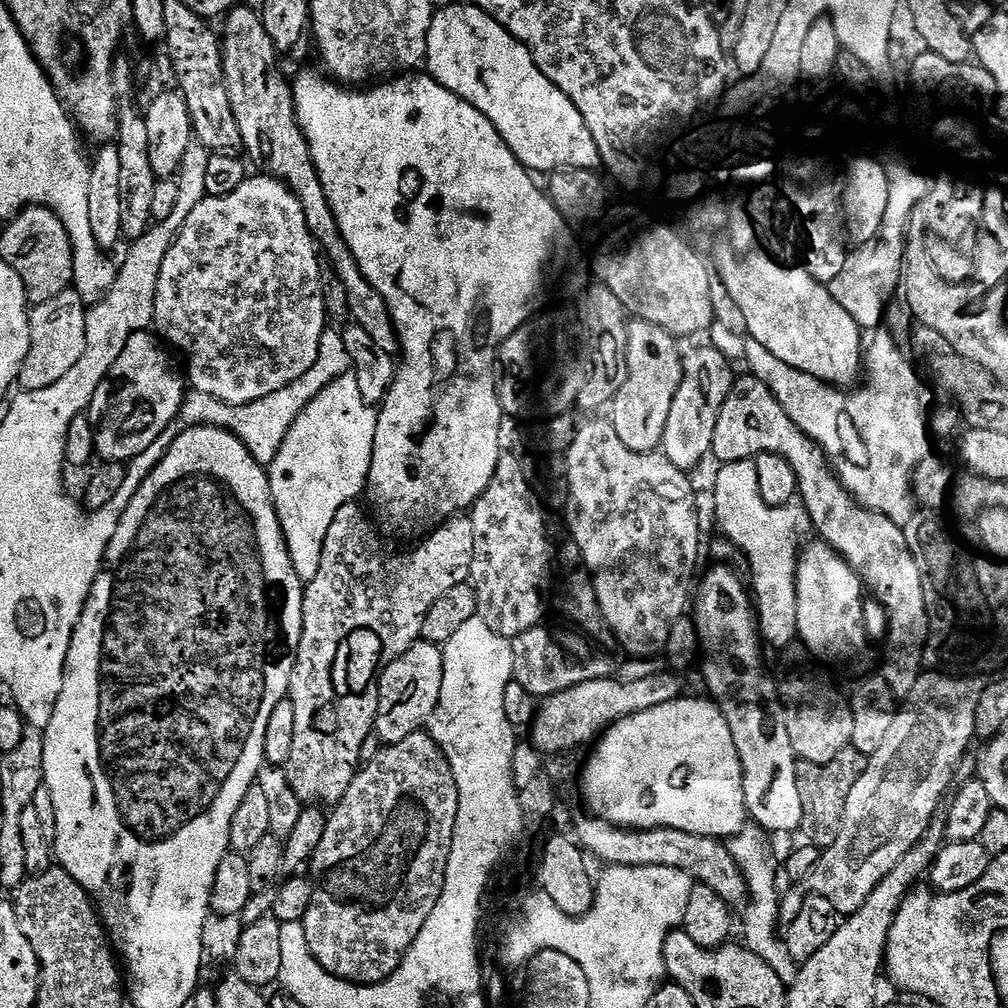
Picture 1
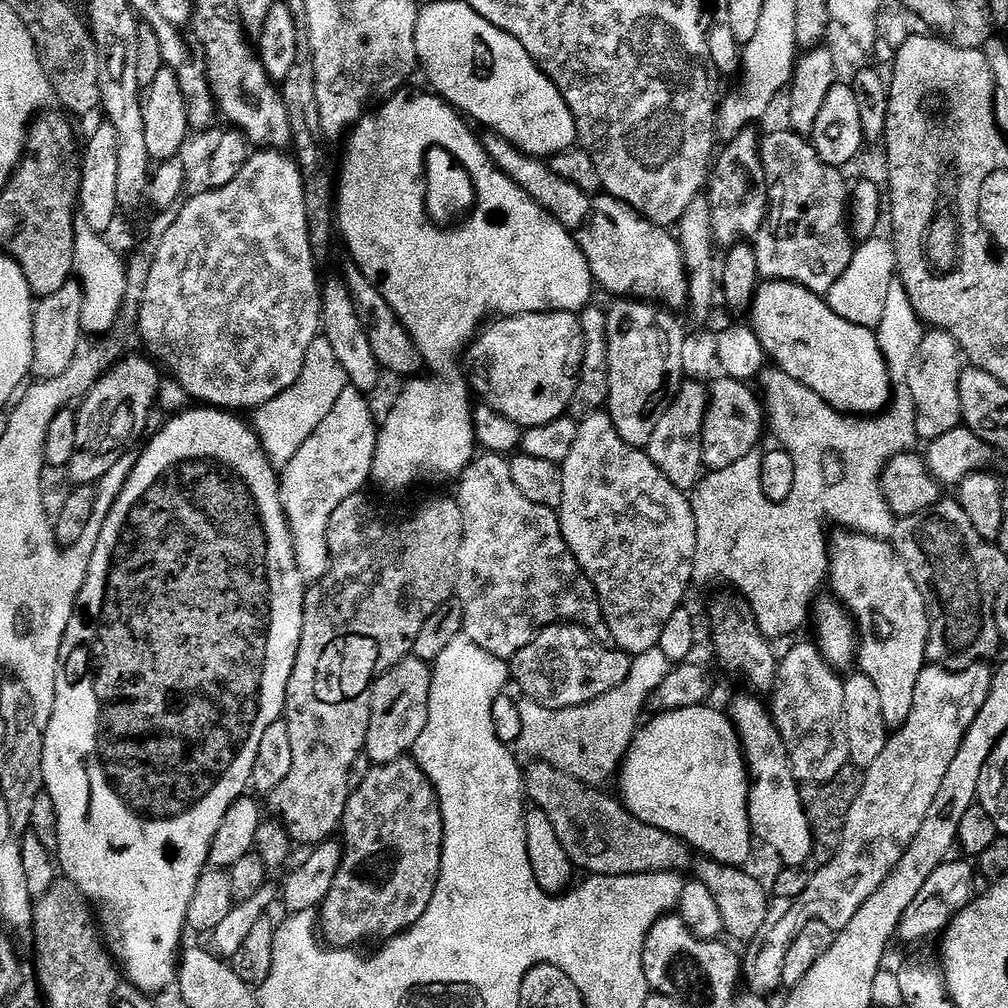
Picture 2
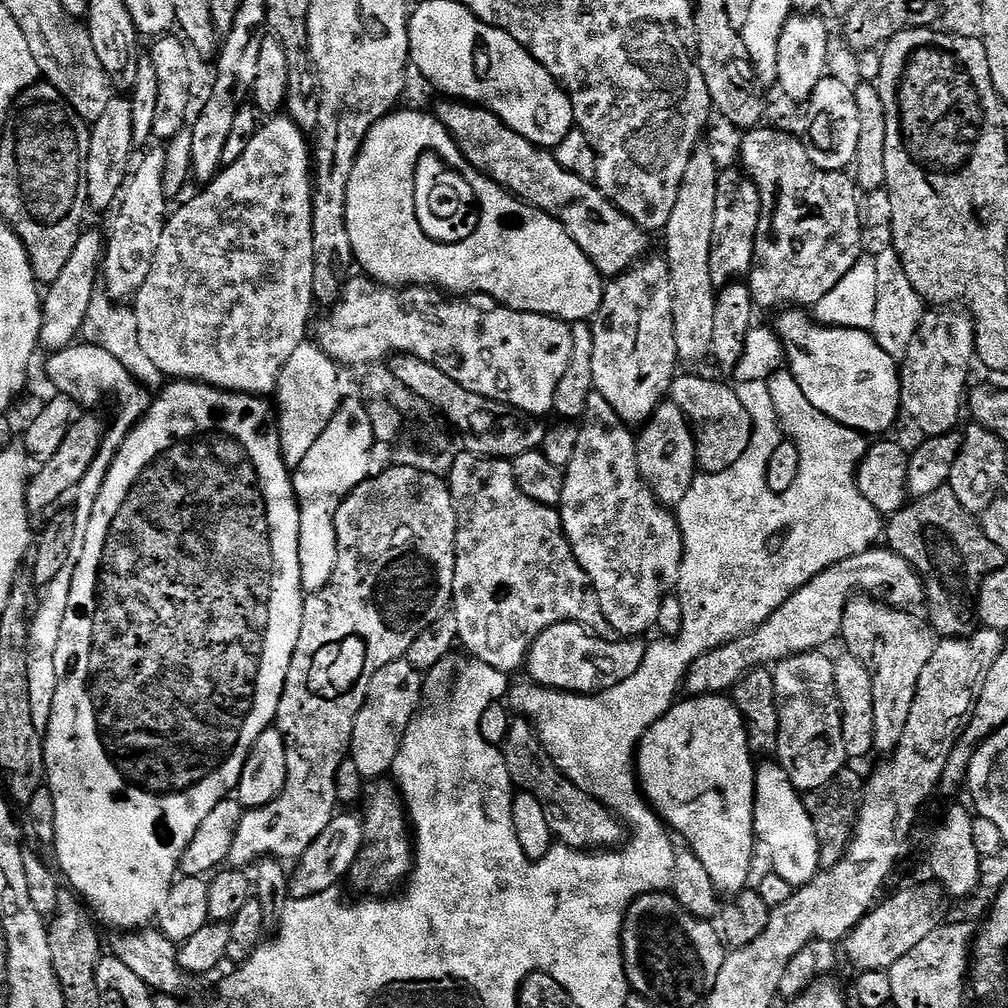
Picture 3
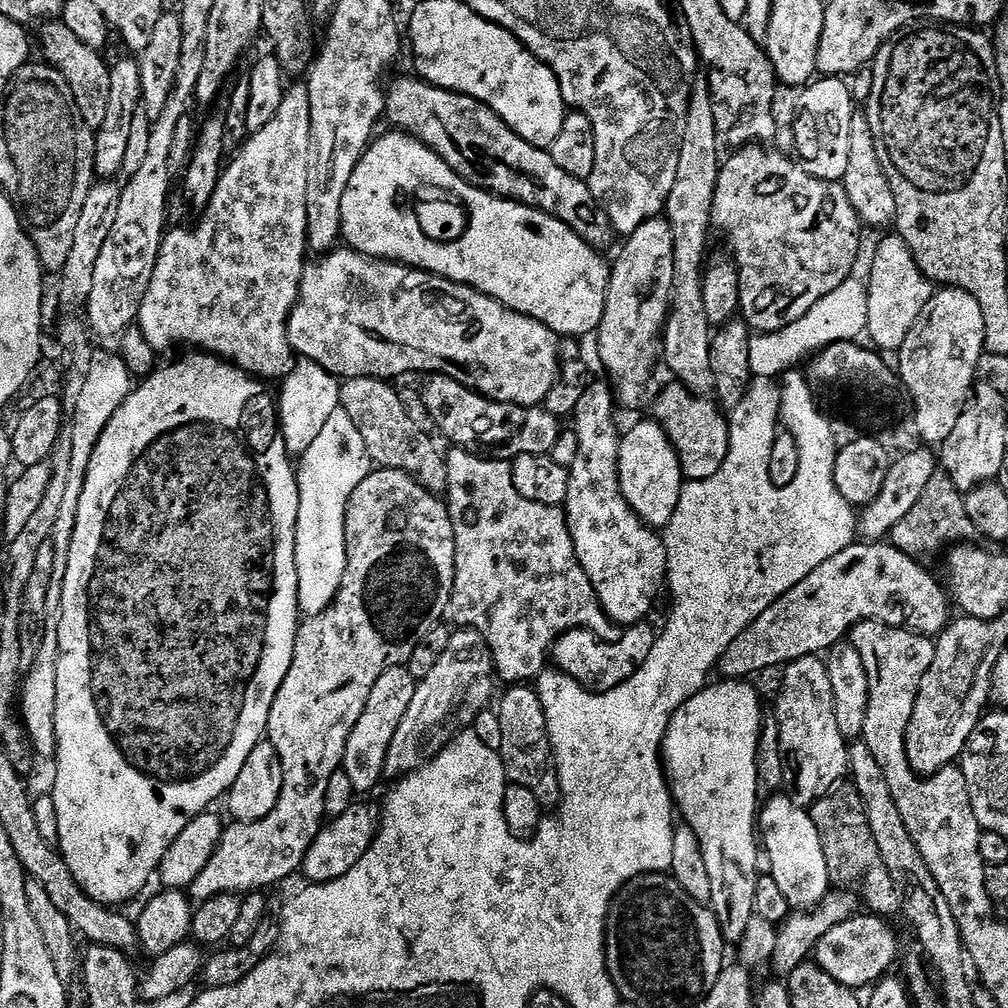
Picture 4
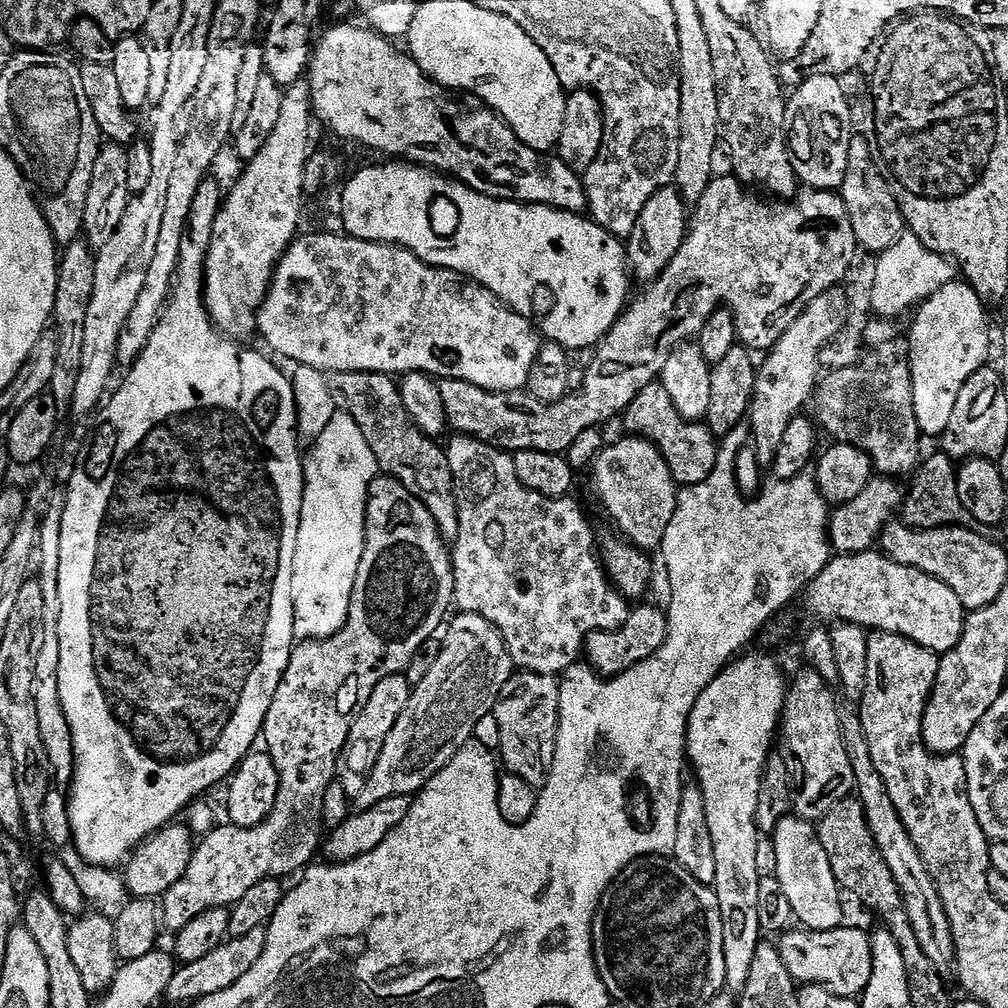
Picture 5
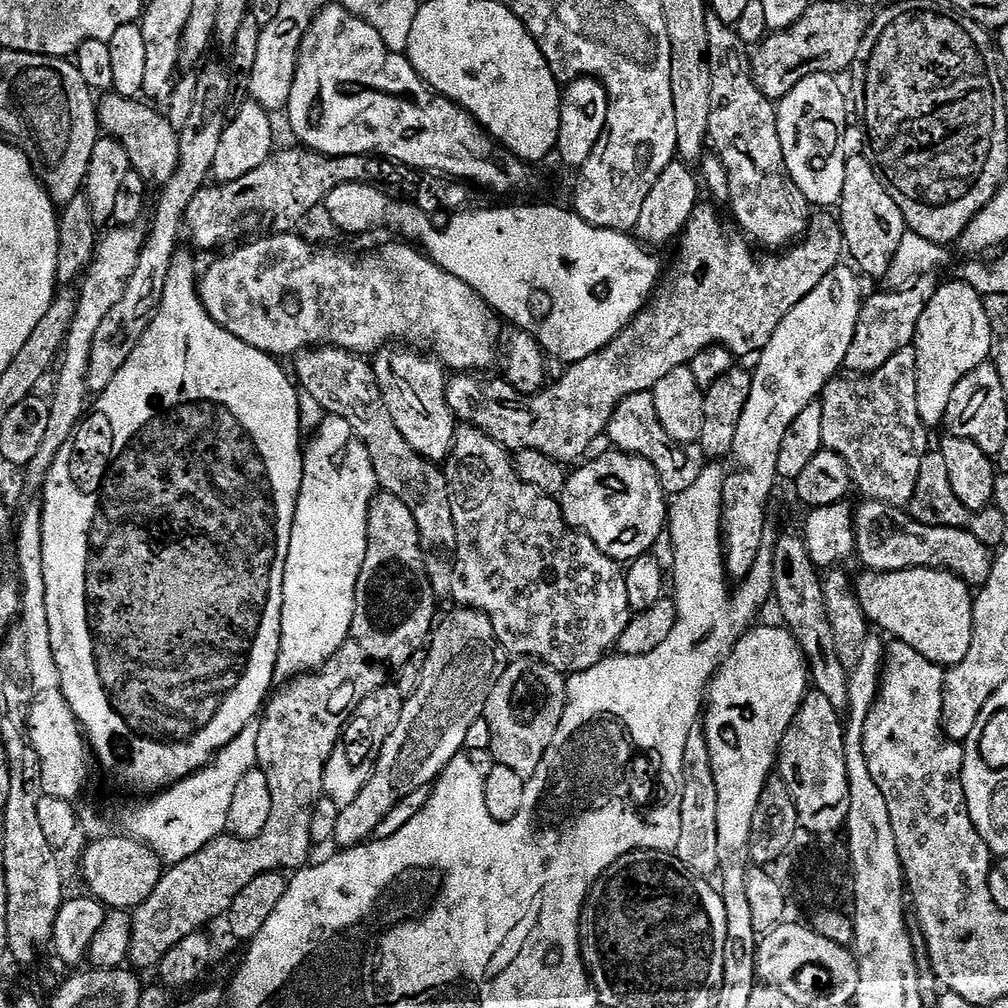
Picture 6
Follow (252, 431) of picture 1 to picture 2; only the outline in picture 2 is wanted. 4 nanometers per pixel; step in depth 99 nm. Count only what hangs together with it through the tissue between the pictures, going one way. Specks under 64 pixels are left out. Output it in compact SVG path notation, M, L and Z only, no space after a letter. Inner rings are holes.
M323 336L316 337L311 343L311 350L306 356L298 382L253 413L252 425L274 468L283 469L292 460L306 438L325 420L326 414L332 412L342 390L347 386L345 370L338 362L338 356L329 340Z

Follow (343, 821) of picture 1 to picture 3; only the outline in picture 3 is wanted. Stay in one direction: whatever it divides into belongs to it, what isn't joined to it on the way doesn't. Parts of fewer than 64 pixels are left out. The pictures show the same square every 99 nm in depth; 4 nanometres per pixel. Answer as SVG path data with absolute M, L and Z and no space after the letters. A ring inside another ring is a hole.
M384 778L367 785L363 806L364 848L353 862L350 881L360 894L384 898L395 893L412 874L414 840L410 835L410 821L399 788Z

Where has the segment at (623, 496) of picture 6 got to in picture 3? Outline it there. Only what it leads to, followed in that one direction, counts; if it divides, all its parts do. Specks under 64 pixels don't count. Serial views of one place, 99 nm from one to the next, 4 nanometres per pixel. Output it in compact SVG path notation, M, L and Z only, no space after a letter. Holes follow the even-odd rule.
M665 402L656 409L651 420L643 425L644 433L638 436L636 464L640 467L640 478L648 485L653 496L665 506L675 506L686 498L692 480L698 474L694 438L688 417L671 402Z

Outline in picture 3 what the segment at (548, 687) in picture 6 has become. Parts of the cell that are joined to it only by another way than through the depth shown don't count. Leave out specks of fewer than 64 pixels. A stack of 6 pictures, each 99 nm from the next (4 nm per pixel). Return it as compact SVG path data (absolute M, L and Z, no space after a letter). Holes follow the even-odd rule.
M527 719L511 721L502 751L513 785L519 791L534 794L534 798L542 802L546 822L550 822L552 835L559 843L581 850L612 850L625 843L626 828L620 817L615 816L601 800L593 800L581 788L574 786L574 782L564 779L555 759L540 743L536 729Z

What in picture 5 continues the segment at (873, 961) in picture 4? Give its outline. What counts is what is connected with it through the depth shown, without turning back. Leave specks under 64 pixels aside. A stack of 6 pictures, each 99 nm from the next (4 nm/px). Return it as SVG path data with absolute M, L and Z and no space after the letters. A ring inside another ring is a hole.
M841 926L829 932L788 930L779 937L780 957L797 985L820 984L836 996L863 996L872 973L872 941L867 931L848 927Z

